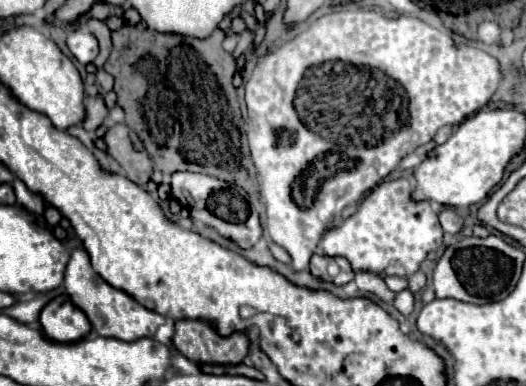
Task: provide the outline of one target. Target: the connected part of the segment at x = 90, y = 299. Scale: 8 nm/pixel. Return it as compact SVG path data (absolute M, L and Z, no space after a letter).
M79 248L71 254L71 260L67 264L65 270L65 290L71 296L73 304L77 304L89 318L89 322L93 324L95 332L99 336L109 336L109 338L119 338L125 342L133 342L139 340L143 336L153 338L153 334L157 332L157 328L165 322L165 318L145 306L141 306L133 296L129 296L123 290L117 290L113 286L109 286L91 266L91 258L89 254Z

